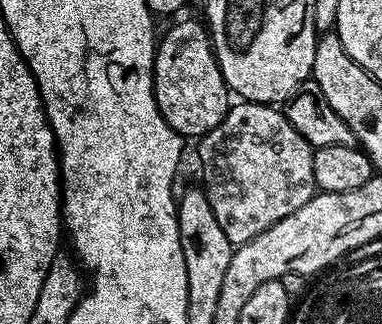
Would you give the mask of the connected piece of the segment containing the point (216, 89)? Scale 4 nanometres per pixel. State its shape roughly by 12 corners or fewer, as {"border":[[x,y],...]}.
{"border":[[200,18],[160,36],[153,92],[178,135],[205,135],[231,92]]}

